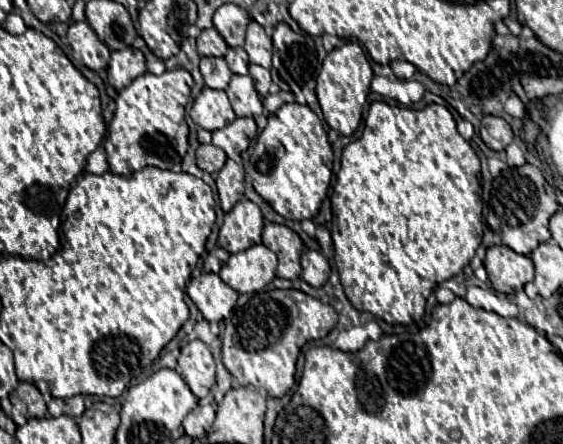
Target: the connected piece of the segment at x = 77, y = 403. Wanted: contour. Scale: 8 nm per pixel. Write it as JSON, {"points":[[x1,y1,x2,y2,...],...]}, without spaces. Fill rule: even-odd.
{"points":[[75,395,74,397,68,398,66,405,68,405,68,409,70,409,70,415,72,415,72,417,79,417,79,415,82,415,85,411,84,396]]}

